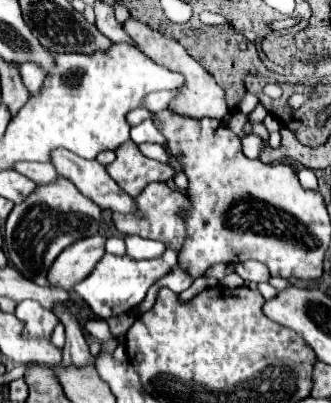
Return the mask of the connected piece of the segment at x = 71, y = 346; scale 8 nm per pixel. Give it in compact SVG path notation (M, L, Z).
M62 305L56 307L54 313L58 315L60 323L66 327L66 345L62 349L62 361L56 367L64 369L64 367L70 367L70 365L74 365L74 367L94 365L96 357L90 353L90 349L88 349L88 345L86 345L86 341L82 337L80 325L74 319L74 315L70 315L70 311L66 307L62 307Z

